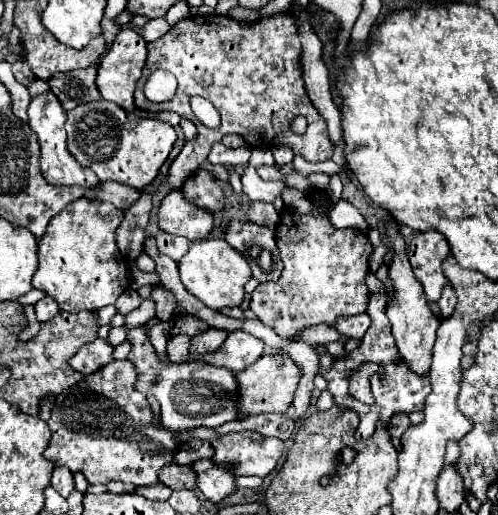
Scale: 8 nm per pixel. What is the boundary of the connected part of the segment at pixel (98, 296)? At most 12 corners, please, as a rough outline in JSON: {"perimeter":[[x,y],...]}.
{"perimeter":[[79,198],[39,240],[33,288],[71,314],[129,288],[123,210]]}

